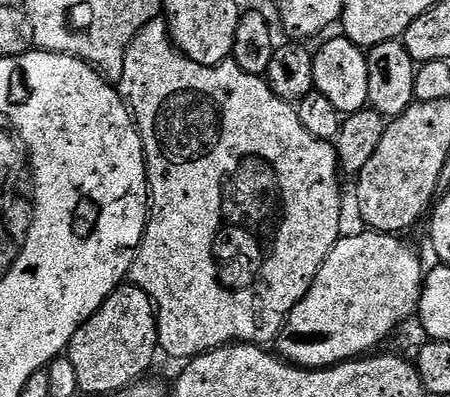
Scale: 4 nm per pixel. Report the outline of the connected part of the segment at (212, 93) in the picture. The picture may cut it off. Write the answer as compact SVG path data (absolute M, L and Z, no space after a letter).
M162 17L155 18L129 44L125 52L125 72L117 89L123 95L134 119L135 126L143 141L143 155L147 161L147 188L149 191L149 217L143 242L131 265L130 285L141 288L155 305L155 319L159 329L159 350L171 358L190 360L236 342L271 344L283 331L287 317L297 308L297 304L309 292L325 256L341 237L339 225L343 222L343 198L339 195L339 157L334 145L305 132L299 111L292 103L278 98L269 88L266 77L249 72L241 72L237 64L230 60L216 66L202 66L184 58L171 41L167 23Z

